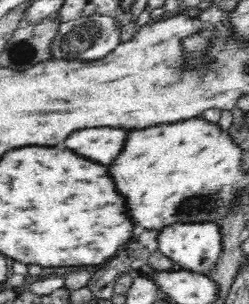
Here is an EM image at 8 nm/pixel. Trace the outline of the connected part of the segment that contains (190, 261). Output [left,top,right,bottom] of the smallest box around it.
[158,222,223,276]

